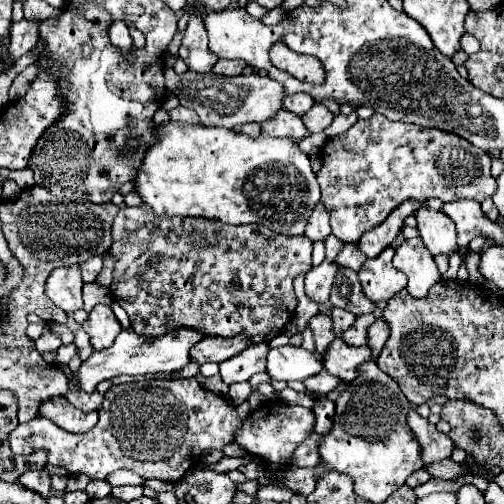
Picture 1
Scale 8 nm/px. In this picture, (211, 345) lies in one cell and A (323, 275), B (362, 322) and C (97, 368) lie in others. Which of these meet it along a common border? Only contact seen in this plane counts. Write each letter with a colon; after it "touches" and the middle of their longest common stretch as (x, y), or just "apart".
A: apart
B: apart
C: touches (195, 346)

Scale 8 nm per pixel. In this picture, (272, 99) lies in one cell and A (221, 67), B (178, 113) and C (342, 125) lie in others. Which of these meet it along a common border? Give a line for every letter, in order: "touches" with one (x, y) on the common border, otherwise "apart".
A: touches (225, 75)
B: touches (193, 111)
C: apart

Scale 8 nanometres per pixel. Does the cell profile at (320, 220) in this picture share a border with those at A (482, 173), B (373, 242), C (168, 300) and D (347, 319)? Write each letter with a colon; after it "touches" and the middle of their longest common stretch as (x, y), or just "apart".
A: touches (328, 216)
B: apart
C: touches (308, 238)
D: apart

